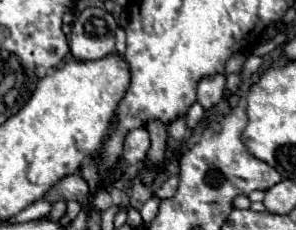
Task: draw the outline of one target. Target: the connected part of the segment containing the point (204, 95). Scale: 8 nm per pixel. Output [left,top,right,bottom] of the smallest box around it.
[197,75,225,109]

